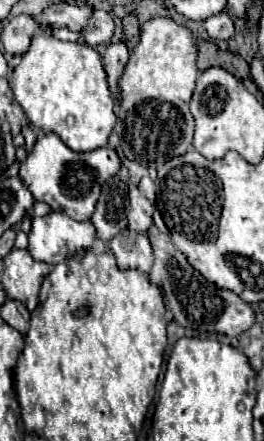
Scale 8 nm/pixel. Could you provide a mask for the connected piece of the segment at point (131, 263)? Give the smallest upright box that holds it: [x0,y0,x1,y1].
[109,230,153,274]

